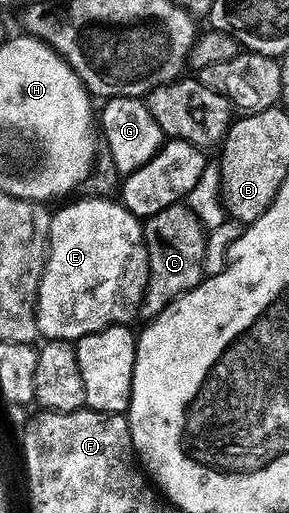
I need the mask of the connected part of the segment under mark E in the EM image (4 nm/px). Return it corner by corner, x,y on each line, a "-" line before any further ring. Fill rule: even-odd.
88,195
54,212
49,218
49,251
45,255
45,270
37,288
35,312
37,332
51,341
76,343
83,335
91,335
108,325
119,325
129,313
129,301
140,306
148,272
145,259
145,230
142,222
127,211
120,200
-
129,277
129,297
125,280

